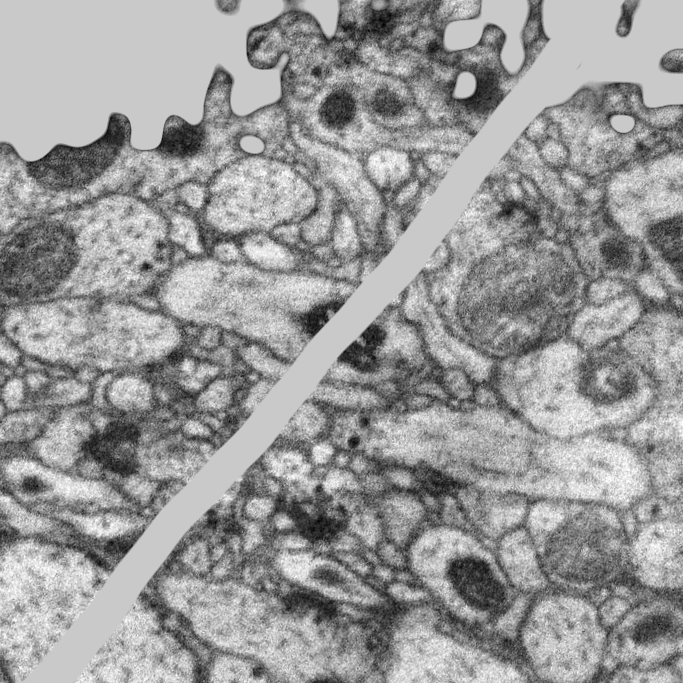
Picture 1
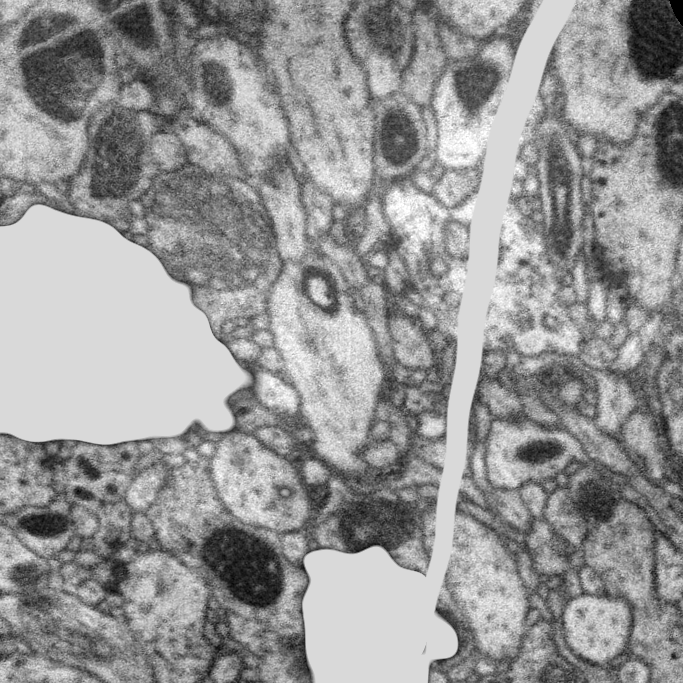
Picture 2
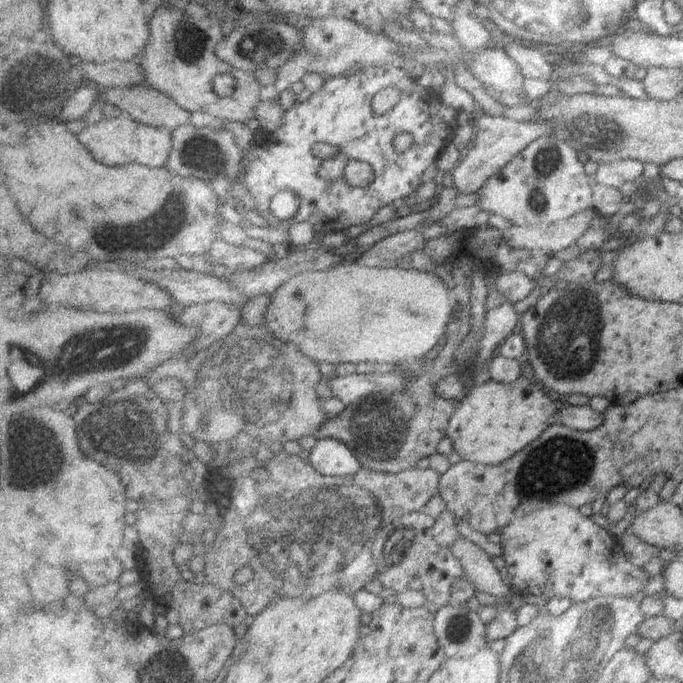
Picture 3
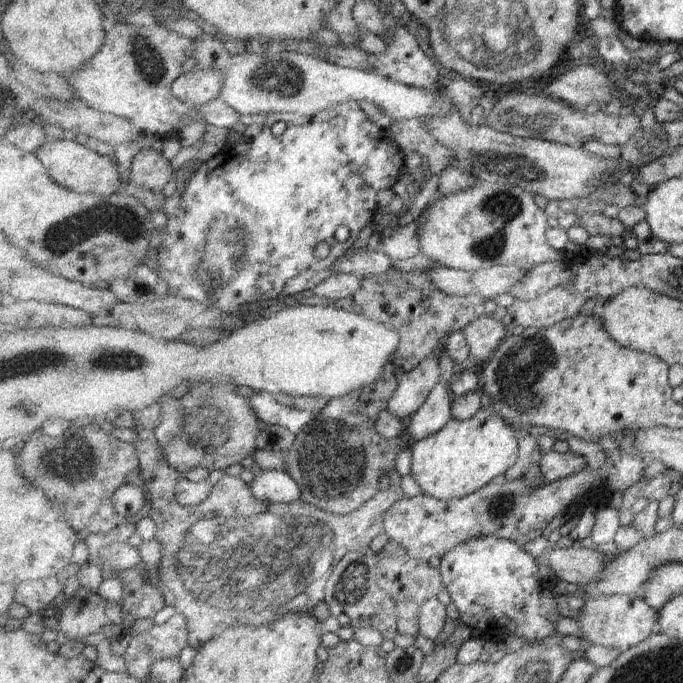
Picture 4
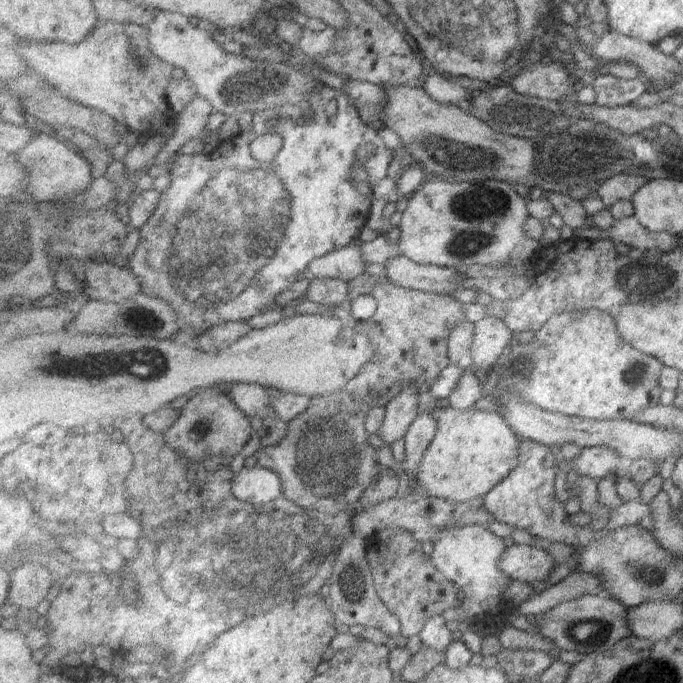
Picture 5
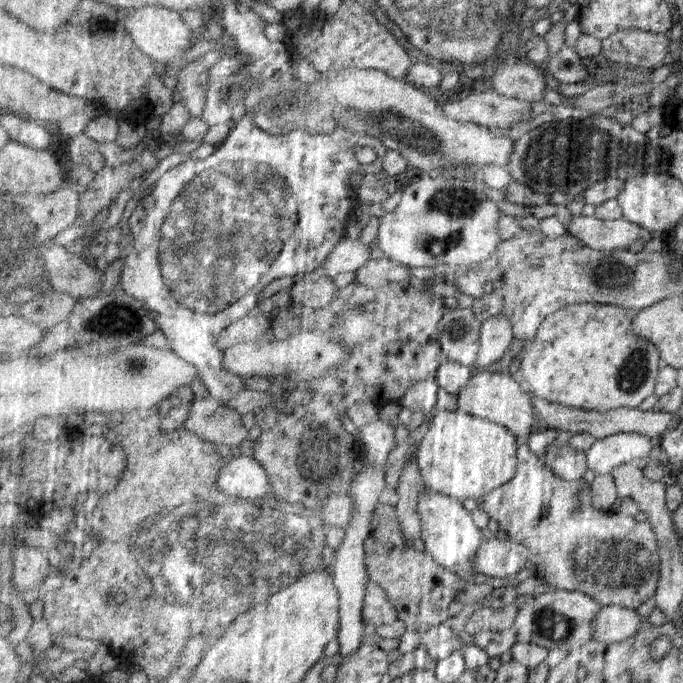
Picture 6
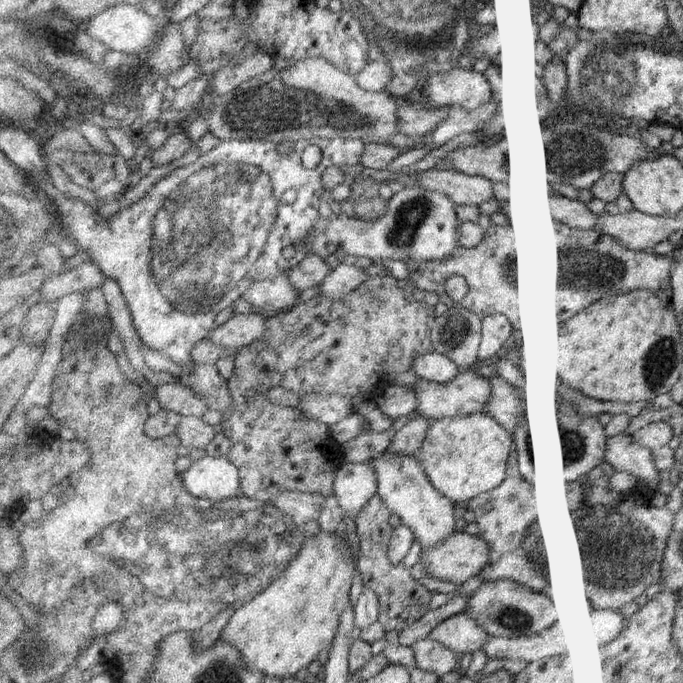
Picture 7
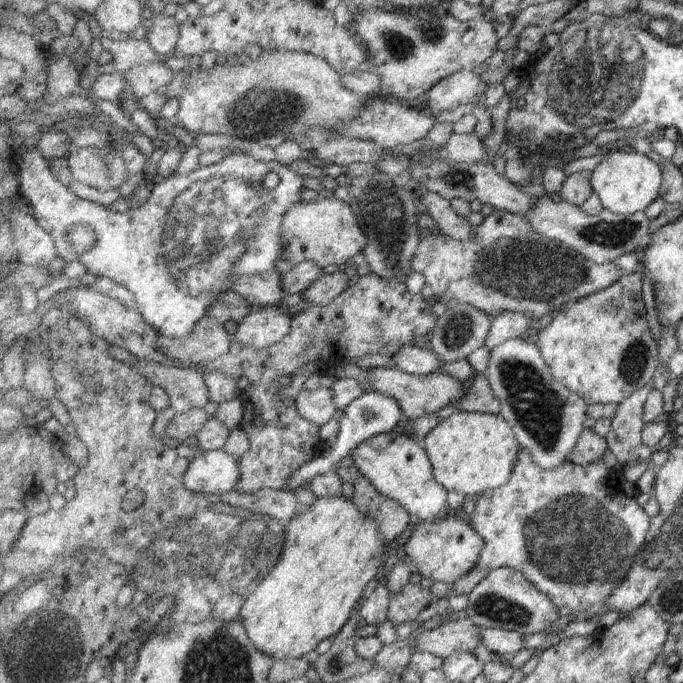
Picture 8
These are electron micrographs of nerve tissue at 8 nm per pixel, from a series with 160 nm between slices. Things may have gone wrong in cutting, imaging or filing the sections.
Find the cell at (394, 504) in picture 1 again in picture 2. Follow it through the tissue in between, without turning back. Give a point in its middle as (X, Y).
(452, 189)

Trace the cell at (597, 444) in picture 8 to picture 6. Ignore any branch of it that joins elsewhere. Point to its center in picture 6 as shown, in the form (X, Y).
(632, 484)

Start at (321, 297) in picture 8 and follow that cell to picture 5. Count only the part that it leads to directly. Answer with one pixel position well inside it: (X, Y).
(429, 279)

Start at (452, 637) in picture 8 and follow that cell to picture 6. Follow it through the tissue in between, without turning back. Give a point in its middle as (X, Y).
(501, 620)

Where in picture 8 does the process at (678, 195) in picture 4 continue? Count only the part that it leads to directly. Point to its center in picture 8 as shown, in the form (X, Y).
(628, 182)

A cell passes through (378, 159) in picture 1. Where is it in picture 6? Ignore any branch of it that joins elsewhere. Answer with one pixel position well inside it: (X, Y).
(242, 478)

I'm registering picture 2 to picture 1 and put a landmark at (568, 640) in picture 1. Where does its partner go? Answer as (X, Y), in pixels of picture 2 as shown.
(469, 9)

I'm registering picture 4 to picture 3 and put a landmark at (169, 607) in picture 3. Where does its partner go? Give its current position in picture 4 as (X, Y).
(118, 637)

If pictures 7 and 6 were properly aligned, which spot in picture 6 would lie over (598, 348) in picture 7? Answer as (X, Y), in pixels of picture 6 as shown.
(575, 352)

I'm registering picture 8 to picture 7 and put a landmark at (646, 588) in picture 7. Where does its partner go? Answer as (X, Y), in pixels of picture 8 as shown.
(633, 590)

